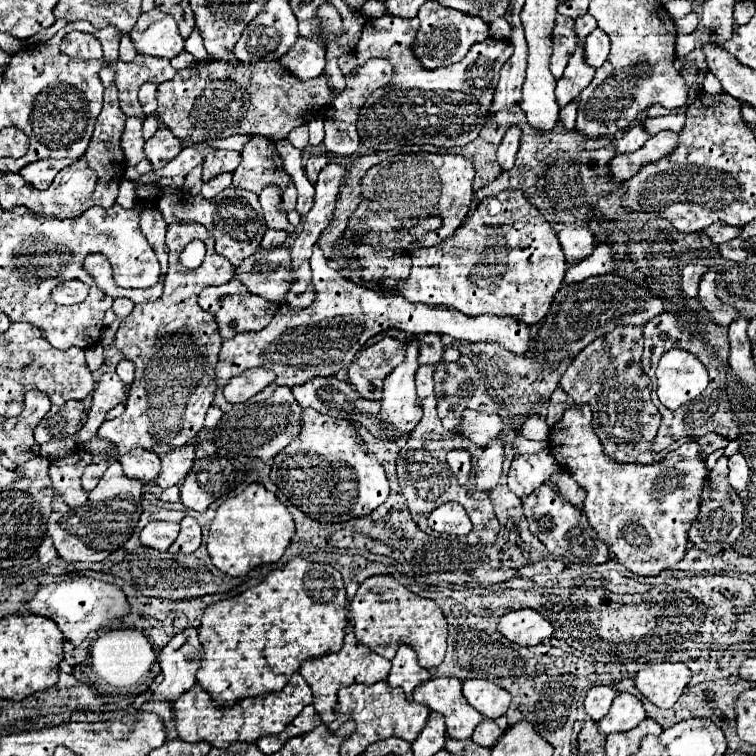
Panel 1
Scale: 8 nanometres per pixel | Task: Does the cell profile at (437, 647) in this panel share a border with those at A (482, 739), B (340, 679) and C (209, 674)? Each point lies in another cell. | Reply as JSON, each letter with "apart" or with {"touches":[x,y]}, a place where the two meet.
{"A":"apart","B":{"touches":[368,646]},"C":{"touches":[347,615]}}

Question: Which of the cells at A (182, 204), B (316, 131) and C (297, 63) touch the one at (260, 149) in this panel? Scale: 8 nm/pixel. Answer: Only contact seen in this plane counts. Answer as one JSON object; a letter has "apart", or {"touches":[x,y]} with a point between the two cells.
{"A":{"touches":[245,190]},"B":"apart","C":"apart"}

